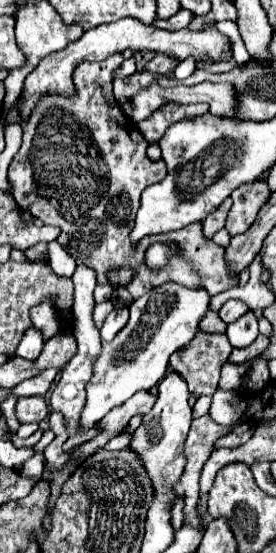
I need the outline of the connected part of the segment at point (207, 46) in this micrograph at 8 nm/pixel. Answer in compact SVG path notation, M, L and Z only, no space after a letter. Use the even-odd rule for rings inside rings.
M126 18L126 20L118 20L114 24L106 24L100 28L94 28L84 32L82 38L78 38L74 44L68 44L64 50L52 52L50 56L46 56L36 68L34 72L28 74L22 94L20 94L20 104L18 104L18 114L24 120L26 116L30 116L30 112L34 110L34 104L38 104L38 100L42 96L54 94L54 96L74 96L74 68L80 62L94 62L94 60L104 60L106 56L114 54L114 52L122 52L126 48L132 50L152 50L152 52L166 52L178 60L184 60L188 56L194 56L196 60L202 58L212 58L212 60L230 60L232 58L232 50L230 50L230 42L224 34L220 34L216 28L208 28L204 32L190 32L190 30L178 30L178 32L168 32L168 30L160 30L154 26L146 26L134 18Z

